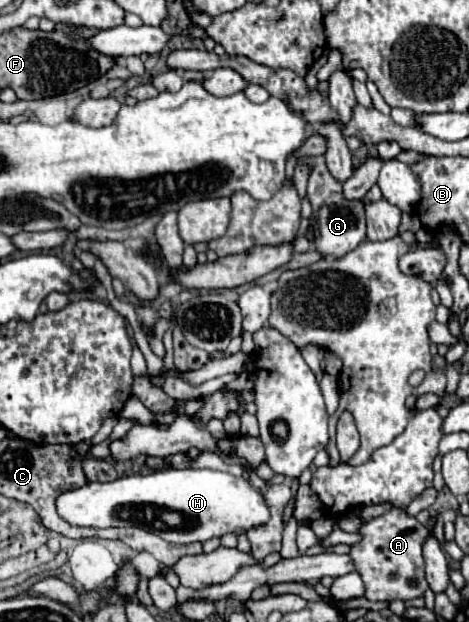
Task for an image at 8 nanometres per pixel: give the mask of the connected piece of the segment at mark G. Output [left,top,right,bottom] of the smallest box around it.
[299,156,365,258]

